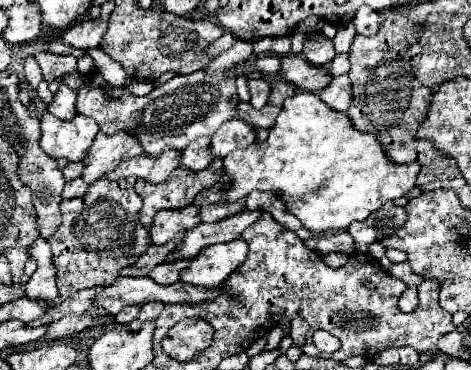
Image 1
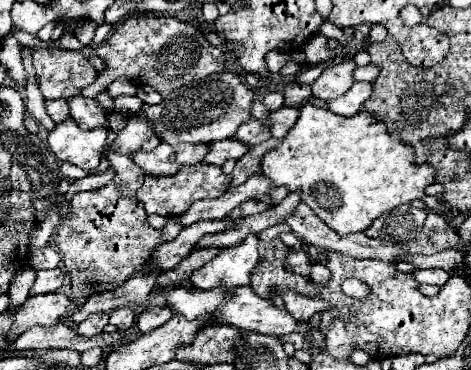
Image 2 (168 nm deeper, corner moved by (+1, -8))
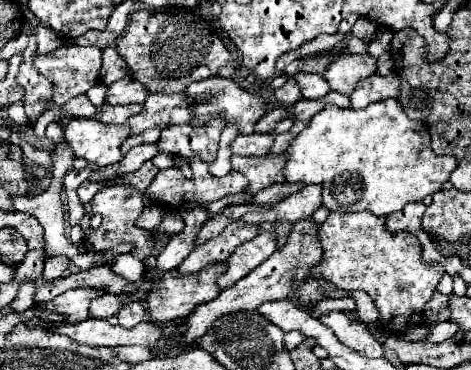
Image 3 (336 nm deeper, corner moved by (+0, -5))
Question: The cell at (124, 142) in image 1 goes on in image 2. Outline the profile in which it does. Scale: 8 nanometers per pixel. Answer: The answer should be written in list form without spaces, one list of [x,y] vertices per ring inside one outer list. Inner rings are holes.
[[[132,116],[126,124],[126,128],[122,128],[116,134],[112,152],[122,154],[122,156],[132,156],[138,150],[144,152],[152,152],[156,146],[160,144],[152,124],[146,124],[146,120],[140,120],[140,116]]]

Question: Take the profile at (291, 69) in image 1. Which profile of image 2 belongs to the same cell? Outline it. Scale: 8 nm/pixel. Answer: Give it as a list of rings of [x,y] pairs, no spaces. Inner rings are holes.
[[[344,60],[340,64],[334,64],[334,66],[328,66],[312,84],[312,96],[314,98],[320,98],[320,100],[332,100],[340,94],[344,94],[354,78],[352,78],[352,72],[354,72],[356,64],[352,60]]]

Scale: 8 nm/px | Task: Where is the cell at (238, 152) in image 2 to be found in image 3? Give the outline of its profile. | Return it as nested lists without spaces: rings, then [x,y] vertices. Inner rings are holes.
[[[239,133],[237,139],[231,145],[231,151],[237,153],[237,155],[263,157],[273,147],[273,141],[275,141],[273,133],[251,133],[251,135]]]

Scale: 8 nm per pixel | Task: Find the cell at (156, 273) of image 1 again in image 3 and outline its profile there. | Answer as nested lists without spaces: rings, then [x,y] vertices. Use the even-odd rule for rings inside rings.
[[[241,219],[233,221],[225,227],[223,233],[219,233],[211,241],[197,245],[177,269],[179,269],[179,273],[197,273],[197,269],[203,269],[205,265],[209,265],[213,261],[225,261],[227,257],[233,255],[233,251],[241,243],[257,237],[259,233],[261,233],[261,229],[257,225],[249,225]]]

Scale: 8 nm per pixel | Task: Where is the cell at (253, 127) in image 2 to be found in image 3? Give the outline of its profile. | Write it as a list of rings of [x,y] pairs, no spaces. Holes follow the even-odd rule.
[[[279,105],[279,107],[271,109],[269,113],[265,113],[265,115],[257,121],[255,131],[257,131],[257,133],[273,133],[275,125],[277,125],[281,119],[285,119],[285,117],[291,117],[291,111],[289,111],[289,107]]]

